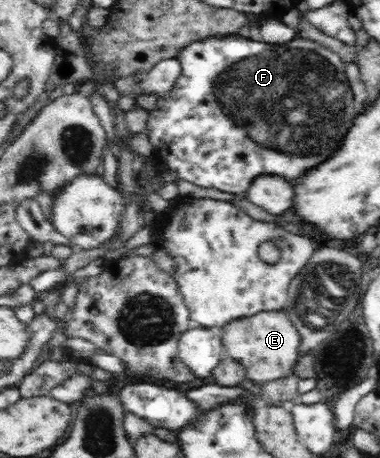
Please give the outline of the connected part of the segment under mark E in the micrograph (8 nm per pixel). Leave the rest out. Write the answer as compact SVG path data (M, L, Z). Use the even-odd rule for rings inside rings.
M282 310L261 311L259 314L246 318L233 319L221 327L221 331L221 339L229 357L245 365L246 380L251 379L248 384L253 387L291 375L291 369L298 362L299 353L297 351L301 338L297 327Z

